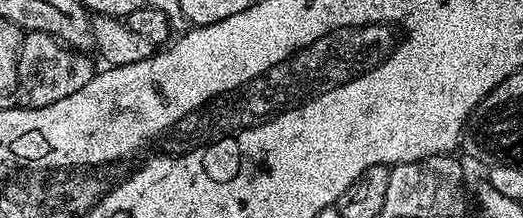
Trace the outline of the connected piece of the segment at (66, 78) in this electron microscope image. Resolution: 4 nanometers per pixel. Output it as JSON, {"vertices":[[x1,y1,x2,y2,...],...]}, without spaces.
{"vertices":[[26,32,21,38,17,60,16,104,22,109,38,109,59,103,59,99,67,99,67,95,75,95,75,91,87,87,87,83,91,83,93,78,94,58,90,57,84,52,62,45,58,38,49,33]]}

